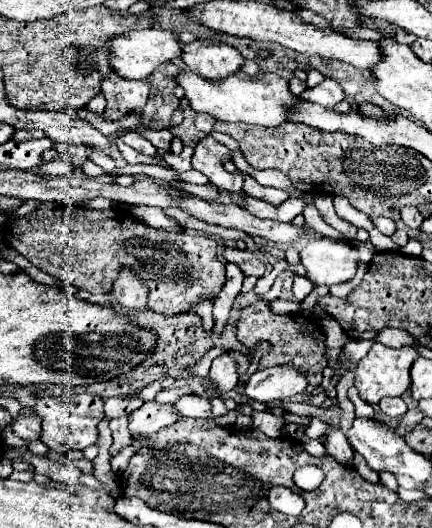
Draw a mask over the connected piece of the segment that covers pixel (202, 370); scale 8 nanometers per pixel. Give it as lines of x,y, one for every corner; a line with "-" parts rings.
225,347
211,348
197,363
189,367
189,370
196,376
207,378
209,375
212,361
224,354
228,349

